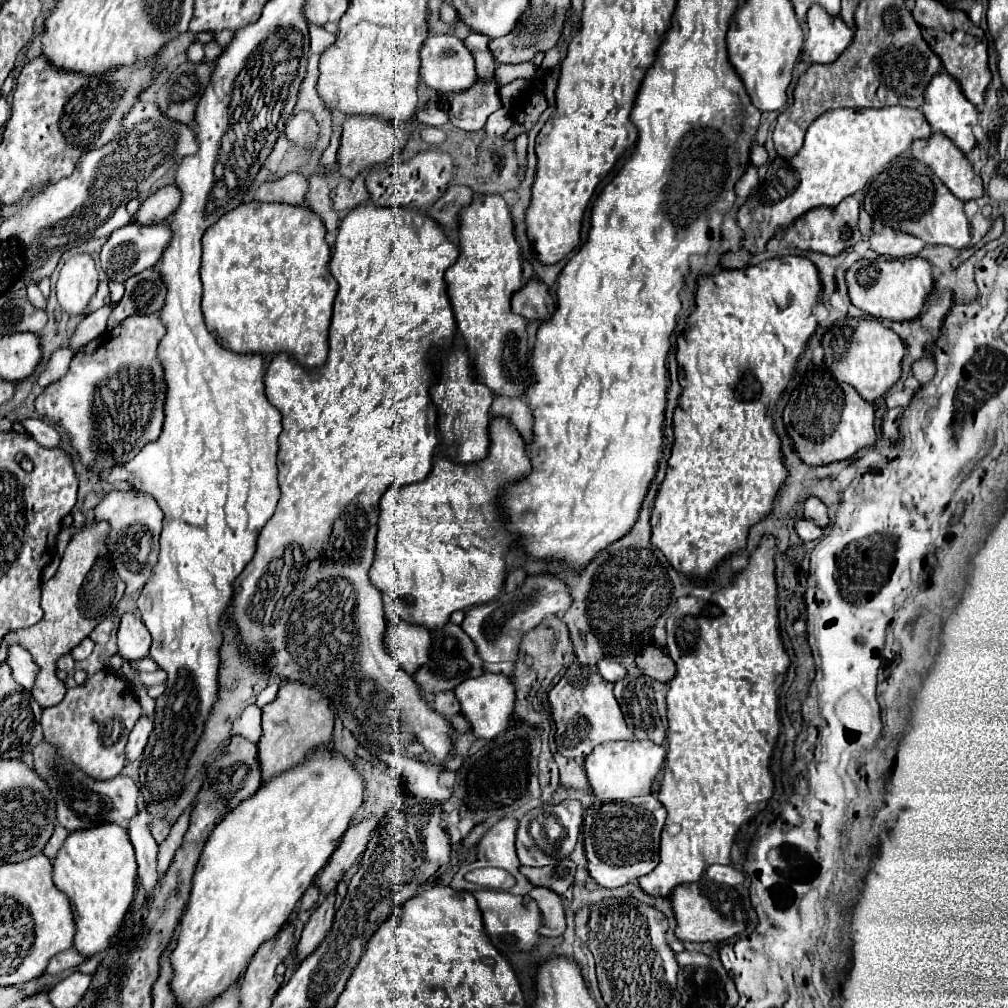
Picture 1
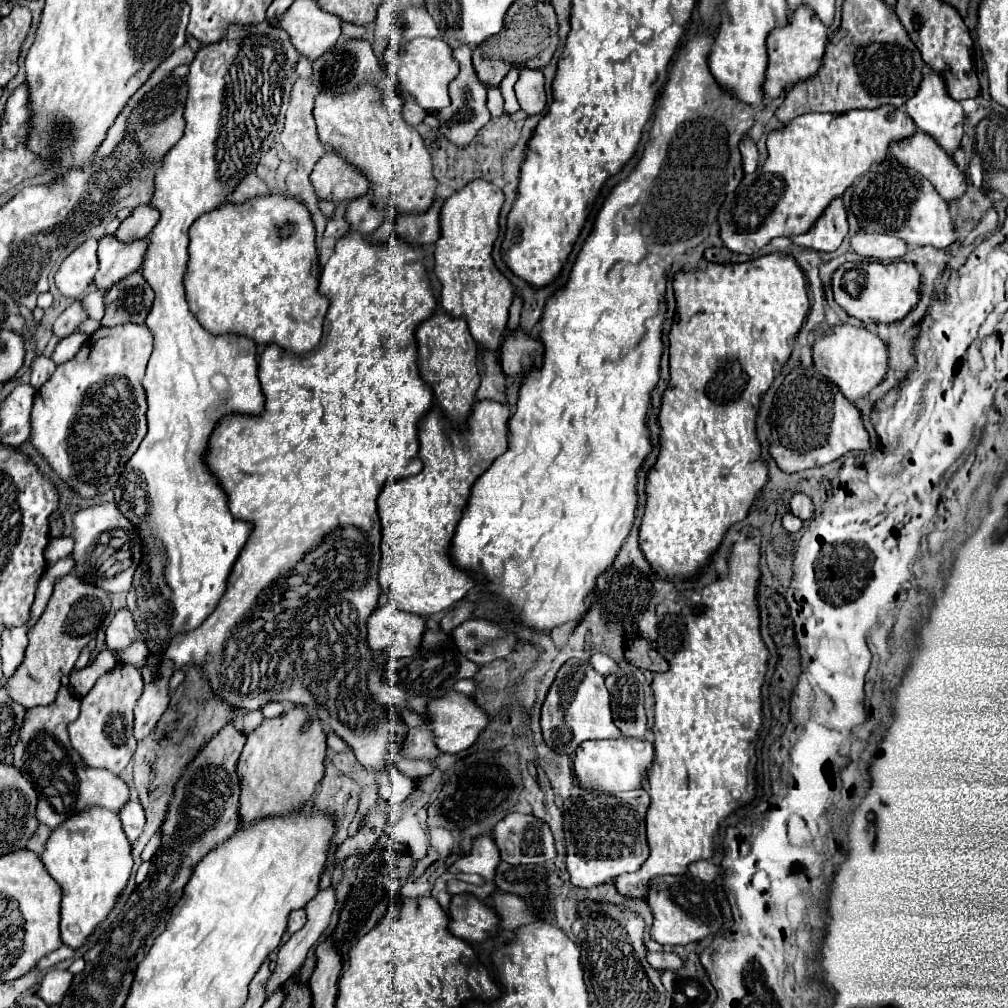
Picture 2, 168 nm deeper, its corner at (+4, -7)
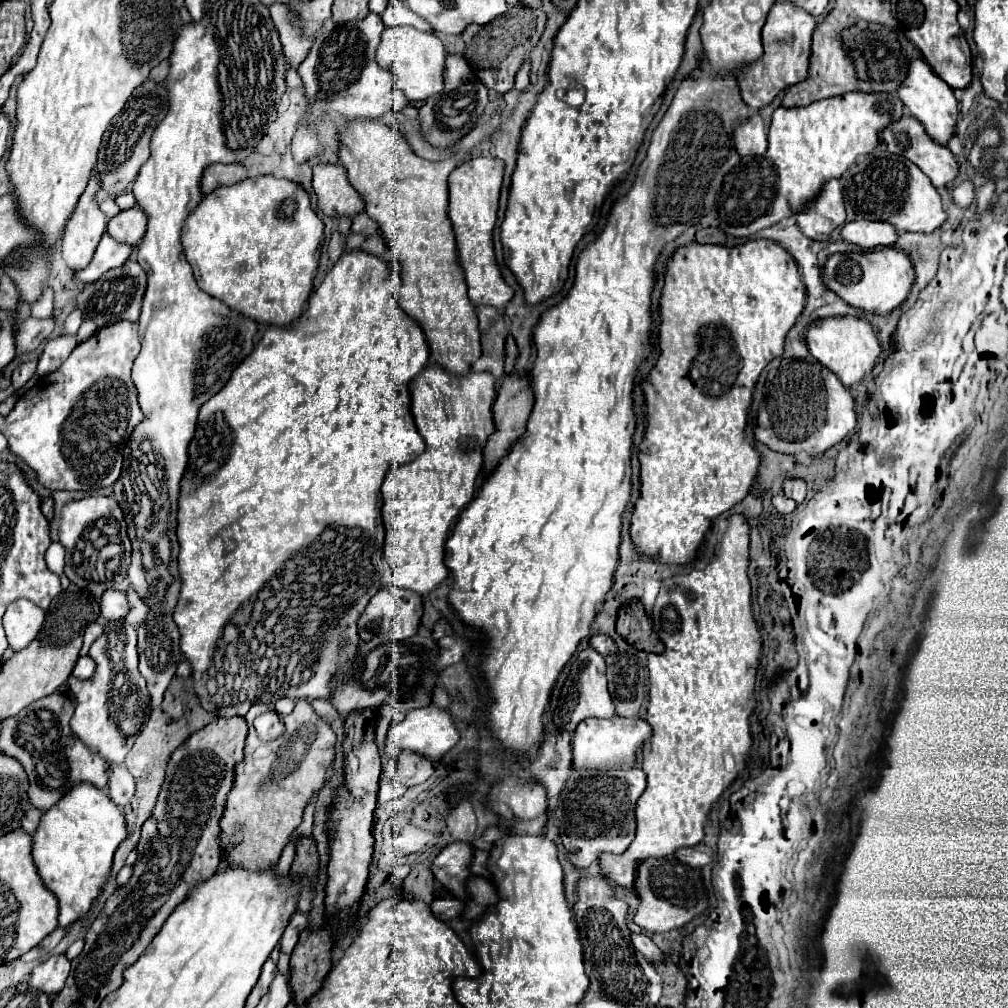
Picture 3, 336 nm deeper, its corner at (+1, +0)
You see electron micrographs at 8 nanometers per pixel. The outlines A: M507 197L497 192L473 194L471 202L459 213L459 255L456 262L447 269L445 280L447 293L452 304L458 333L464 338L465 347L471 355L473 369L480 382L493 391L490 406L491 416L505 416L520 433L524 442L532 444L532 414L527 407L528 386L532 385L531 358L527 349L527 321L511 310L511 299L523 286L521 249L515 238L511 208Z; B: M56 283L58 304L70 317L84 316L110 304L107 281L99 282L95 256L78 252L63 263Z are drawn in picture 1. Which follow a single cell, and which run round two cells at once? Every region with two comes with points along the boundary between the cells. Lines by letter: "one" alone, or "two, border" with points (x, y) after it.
A: two, border (525, 393), (520, 393), (516, 396), (499, 393), (493, 394)
B: two, border (99, 282), (88, 300), (85, 308), (86, 312)

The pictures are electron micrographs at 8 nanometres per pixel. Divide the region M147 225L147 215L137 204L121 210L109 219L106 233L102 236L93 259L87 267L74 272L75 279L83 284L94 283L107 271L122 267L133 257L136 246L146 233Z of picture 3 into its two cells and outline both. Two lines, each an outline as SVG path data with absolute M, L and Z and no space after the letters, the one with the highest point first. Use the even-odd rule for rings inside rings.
M134 205L127 210L121 210L107 222L106 232L118 243L126 243L136 247L147 230L148 220L145 212Z
M106 232L95 250L93 259L87 267L74 272L74 277L83 284L94 283L97 279L102 278L102 275L107 271L122 267L130 257L133 257L135 250L136 247L131 247L126 243L118 243Z

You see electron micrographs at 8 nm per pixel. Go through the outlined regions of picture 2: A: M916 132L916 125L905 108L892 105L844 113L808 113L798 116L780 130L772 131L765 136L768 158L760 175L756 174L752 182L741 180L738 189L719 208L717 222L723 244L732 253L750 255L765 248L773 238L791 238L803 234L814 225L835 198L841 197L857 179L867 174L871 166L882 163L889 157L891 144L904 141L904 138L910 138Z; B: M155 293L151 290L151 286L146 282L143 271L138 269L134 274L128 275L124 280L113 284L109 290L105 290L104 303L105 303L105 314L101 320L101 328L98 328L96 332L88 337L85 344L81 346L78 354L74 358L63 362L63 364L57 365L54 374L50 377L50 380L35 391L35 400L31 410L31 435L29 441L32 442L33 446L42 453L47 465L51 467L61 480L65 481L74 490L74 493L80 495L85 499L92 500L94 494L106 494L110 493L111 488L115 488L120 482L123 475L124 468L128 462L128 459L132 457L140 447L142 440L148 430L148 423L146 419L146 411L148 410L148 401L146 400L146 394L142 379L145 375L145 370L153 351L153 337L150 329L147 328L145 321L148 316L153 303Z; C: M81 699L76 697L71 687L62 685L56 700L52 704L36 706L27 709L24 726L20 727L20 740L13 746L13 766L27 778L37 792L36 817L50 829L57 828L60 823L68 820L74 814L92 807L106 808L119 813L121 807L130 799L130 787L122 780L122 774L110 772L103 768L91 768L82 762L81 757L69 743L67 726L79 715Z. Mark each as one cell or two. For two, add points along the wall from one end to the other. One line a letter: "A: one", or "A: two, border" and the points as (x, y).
A: one
B: two, border (144, 323), (130, 321), (102, 327)
C: one

